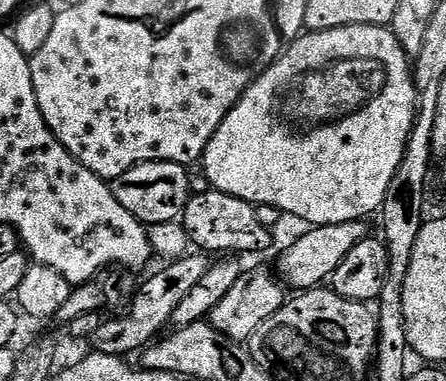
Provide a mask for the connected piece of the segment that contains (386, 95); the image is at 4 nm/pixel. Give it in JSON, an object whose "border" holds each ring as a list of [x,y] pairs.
{"border":[[[359,24],[335,28],[325,32],[308,32],[292,41],[283,54],[242,94],[240,101],[226,114],[222,126],[210,138],[202,157],[203,175],[215,191],[225,192],[242,198],[253,206],[265,204],[276,207],[285,217],[297,216],[305,220],[305,225],[341,224],[351,220],[364,220],[372,211],[379,209],[386,198],[386,190],[398,170],[412,133],[412,124],[416,120],[418,97],[414,68],[404,47],[398,42],[391,27],[379,24]]]}

